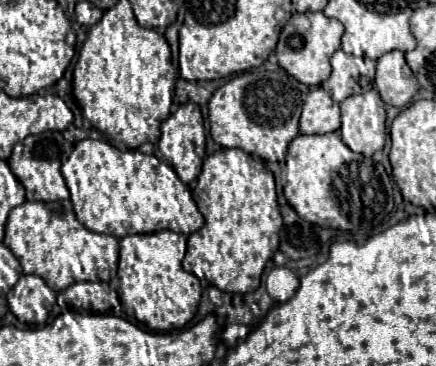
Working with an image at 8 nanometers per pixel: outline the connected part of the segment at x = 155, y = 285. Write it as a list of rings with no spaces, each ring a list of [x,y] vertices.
[[[162,230],[156,234],[124,236],[119,245],[118,296],[124,310],[132,310],[140,324],[156,332],[184,328],[194,318],[202,296],[200,280],[182,268],[186,236]]]

